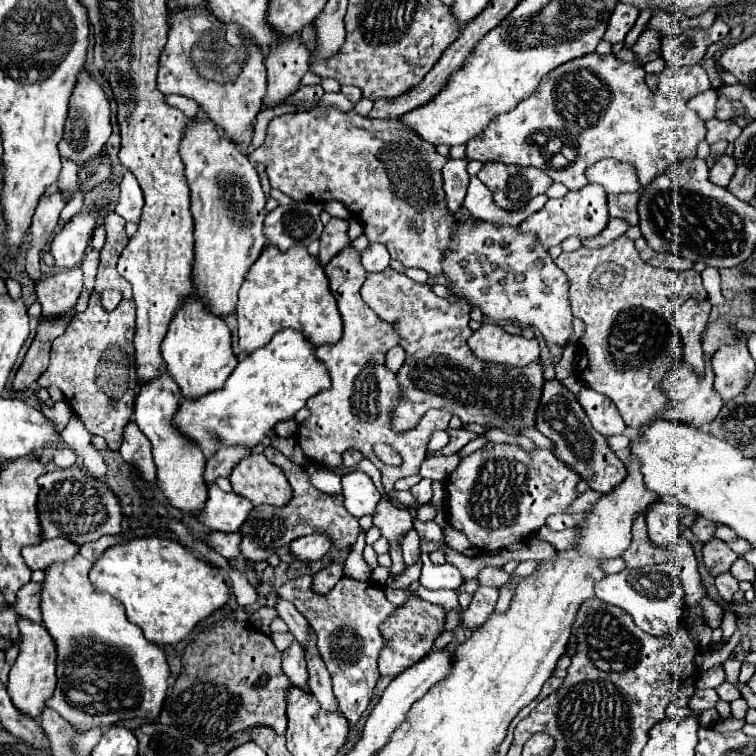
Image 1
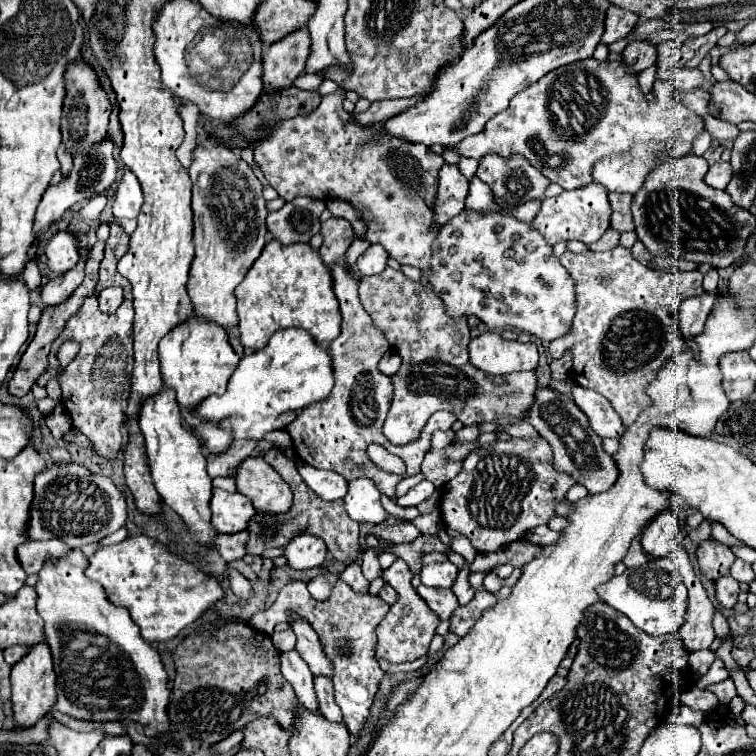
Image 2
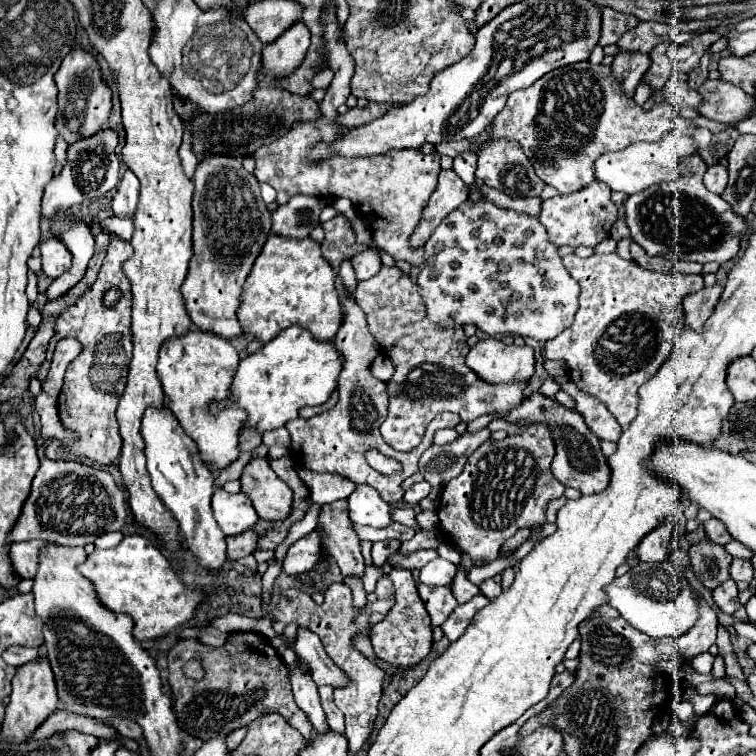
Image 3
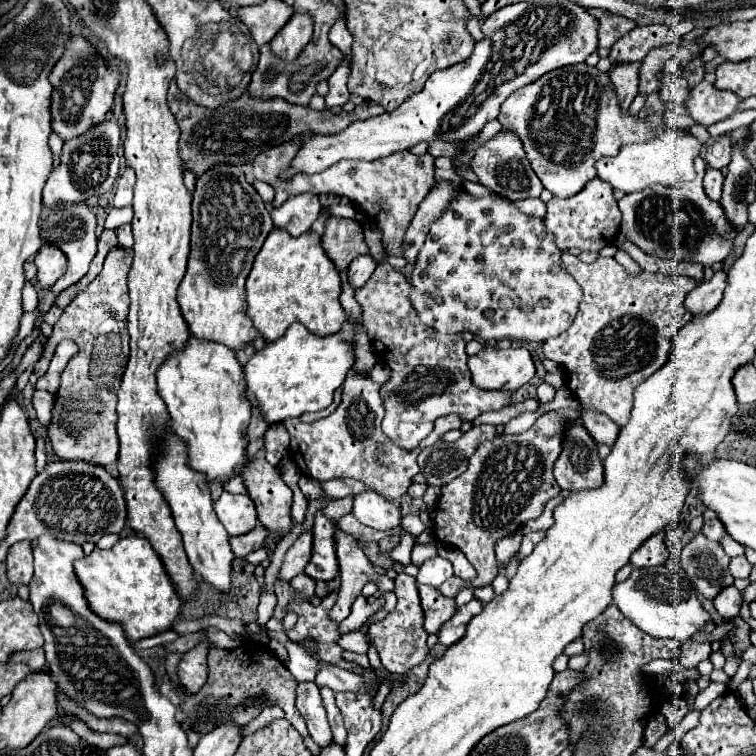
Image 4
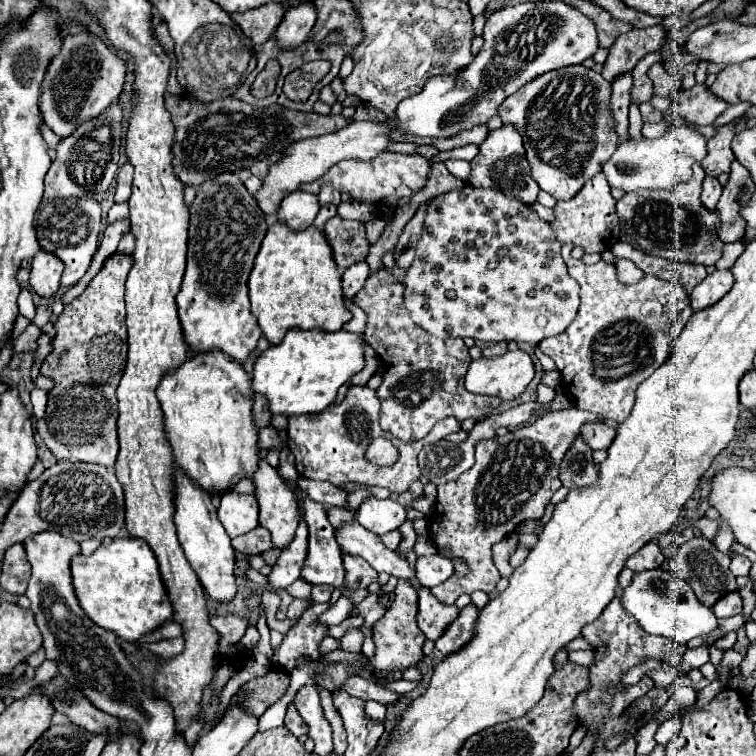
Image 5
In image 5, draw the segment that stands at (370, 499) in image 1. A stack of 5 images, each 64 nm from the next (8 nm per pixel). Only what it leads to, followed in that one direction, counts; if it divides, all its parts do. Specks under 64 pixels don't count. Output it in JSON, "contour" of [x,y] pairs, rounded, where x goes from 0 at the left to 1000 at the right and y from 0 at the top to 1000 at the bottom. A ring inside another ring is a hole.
{"contour":[[[492,659],[492,661],[484,661],[474,672],[471,688],[484,701],[489,701],[489,704],[495,704],[500,709],[508,709],[511,704],[526,701],[532,696],[532,690],[537,688],[537,675],[524,661]]]}

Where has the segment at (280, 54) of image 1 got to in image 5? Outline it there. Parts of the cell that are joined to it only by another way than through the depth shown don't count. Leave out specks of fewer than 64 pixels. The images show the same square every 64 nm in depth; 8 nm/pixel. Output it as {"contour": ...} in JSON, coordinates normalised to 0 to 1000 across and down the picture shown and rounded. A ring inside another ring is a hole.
{"contour":[[[410,3],[386,8],[378,13],[373,29],[365,37],[365,53],[370,61],[392,61],[399,58],[407,50],[407,42],[413,40],[418,29],[418,11]]]}

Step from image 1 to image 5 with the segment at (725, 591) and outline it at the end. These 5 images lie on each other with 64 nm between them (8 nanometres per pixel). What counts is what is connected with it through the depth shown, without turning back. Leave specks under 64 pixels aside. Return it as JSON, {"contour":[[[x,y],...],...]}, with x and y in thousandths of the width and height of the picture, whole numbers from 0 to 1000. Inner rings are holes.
{"contour":[[[966,783],[963,788],[955,788],[944,802],[944,815],[947,817],[966,817],[981,810],[981,791],[976,783]]]}

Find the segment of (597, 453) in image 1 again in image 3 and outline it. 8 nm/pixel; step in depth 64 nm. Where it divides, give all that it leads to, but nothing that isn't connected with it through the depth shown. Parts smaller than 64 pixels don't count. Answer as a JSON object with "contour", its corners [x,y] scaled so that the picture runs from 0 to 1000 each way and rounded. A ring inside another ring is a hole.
{"contour":[[[704,521],[701,526],[693,529],[693,534],[677,540],[669,550],[635,550],[635,553],[624,556],[619,561],[619,571],[640,566],[656,553],[664,553],[669,558],[698,556],[701,561],[712,561],[714,556],[720,556],[720,561],[730,561],[730,577],[735,577],[735,603],[730,611],[730,627],[735,630],[735,635],[741,635],[751,646],[767,648],[770,653],[788,653],[804,643],[807,619],[794,595],[794,585],[788,577],[783,577],[780,566],[772,561],[772,553],[767,548],[762,548],[762,542],[751,542],[730,526],[720,526],[717,521]]]}

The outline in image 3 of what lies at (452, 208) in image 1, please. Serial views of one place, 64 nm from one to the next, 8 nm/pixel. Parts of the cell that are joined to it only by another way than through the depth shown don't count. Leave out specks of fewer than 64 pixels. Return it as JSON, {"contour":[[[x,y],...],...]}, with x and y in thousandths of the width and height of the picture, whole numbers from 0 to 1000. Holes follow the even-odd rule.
{"contour":[[[585,225],[579,246],[561,272],[558,288],[542,312],[542,328],[561,325],[571,310],[571,302],[577,302],[577,296],[582,296],[582,291],[587,291],[587,286],[593,286],[593,280],[606,275],[614,265],[619,265],[616,243],[601,230],[601,225]]]}

